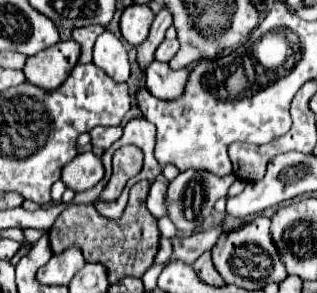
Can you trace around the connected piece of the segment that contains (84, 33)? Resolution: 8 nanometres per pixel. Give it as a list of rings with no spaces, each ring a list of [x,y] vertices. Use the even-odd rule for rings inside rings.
[[[90,25],[90,27],[80,27],[72,31],[72,39],[80,43],[82,47],[82,55],[80,55],[80,63],[90,63],[92,61],[92,47],[96,37],[102,33],[104,29],[100,25]]]

